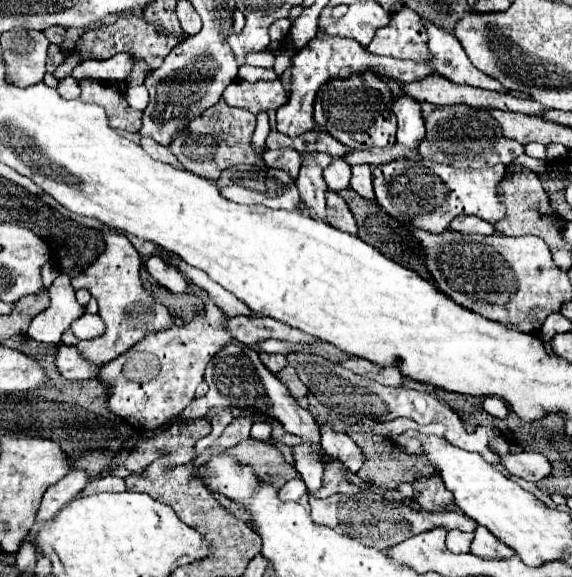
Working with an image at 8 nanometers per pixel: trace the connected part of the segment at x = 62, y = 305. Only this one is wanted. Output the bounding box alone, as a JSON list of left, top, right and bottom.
[27,275,85,345]

